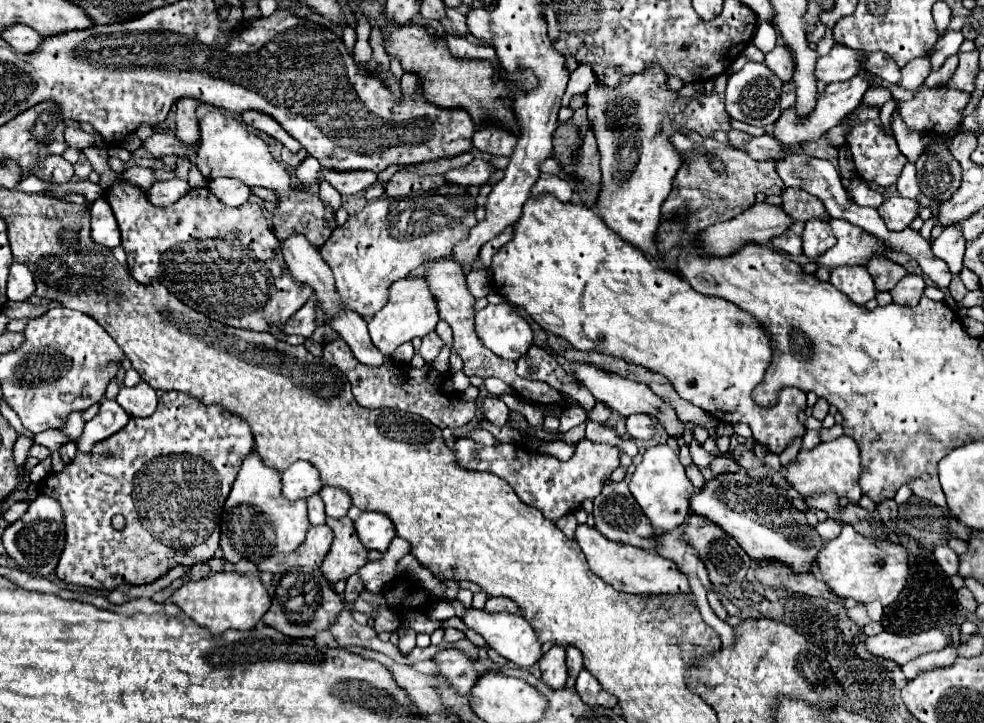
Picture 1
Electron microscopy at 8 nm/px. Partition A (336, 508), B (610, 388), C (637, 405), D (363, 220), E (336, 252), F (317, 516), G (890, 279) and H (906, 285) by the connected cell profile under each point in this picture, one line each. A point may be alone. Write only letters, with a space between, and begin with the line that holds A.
A
B C
D E
F
G
H

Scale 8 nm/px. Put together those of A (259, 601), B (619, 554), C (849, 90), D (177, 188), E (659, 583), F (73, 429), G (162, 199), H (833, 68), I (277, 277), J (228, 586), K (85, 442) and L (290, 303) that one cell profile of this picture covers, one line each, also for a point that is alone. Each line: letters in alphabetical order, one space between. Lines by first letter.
A J
B E
C
D G
F
H
I L
K

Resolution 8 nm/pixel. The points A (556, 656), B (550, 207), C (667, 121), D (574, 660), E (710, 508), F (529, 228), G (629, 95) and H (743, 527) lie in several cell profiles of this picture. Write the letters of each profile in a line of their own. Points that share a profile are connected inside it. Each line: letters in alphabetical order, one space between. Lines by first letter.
A
B F
C G
D
E H

